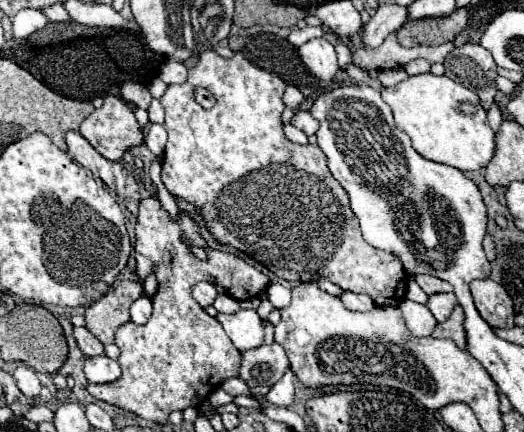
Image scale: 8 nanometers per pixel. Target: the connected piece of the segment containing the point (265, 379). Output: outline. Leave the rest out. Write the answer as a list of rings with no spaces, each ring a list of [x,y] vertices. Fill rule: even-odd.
[[[262,344],[258,348],[246,350],[242,354],[242,366],[238,376],[248,384],[248,388],[272,386],[288,370],[288,358],[280,344]]]

